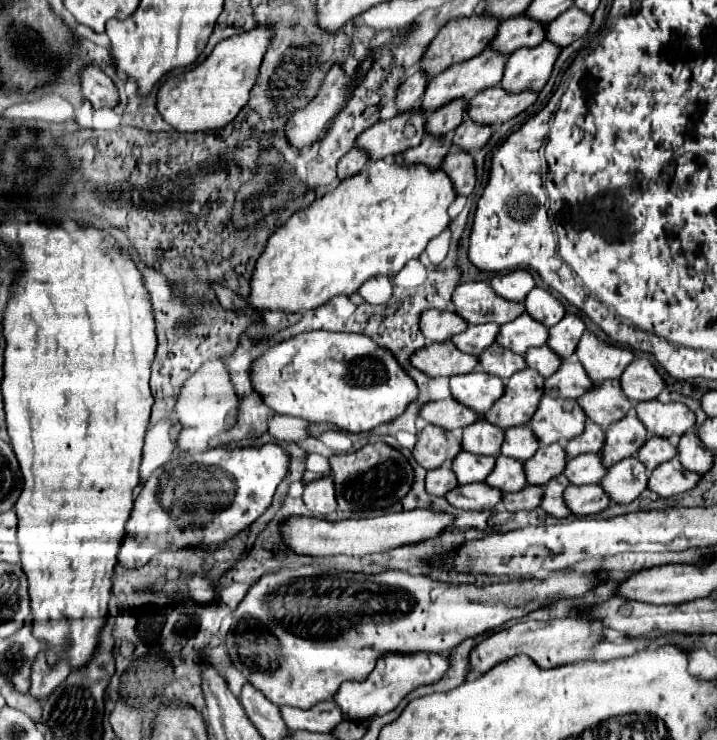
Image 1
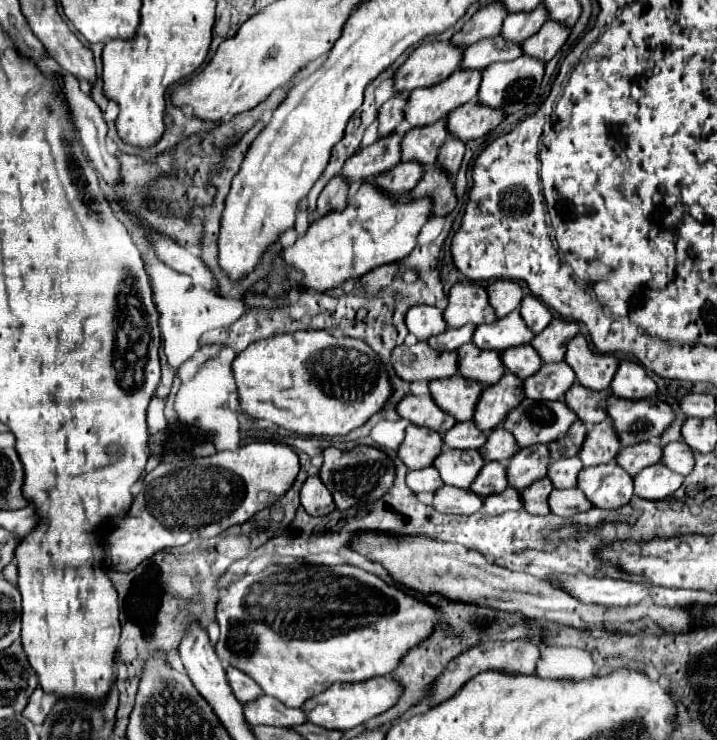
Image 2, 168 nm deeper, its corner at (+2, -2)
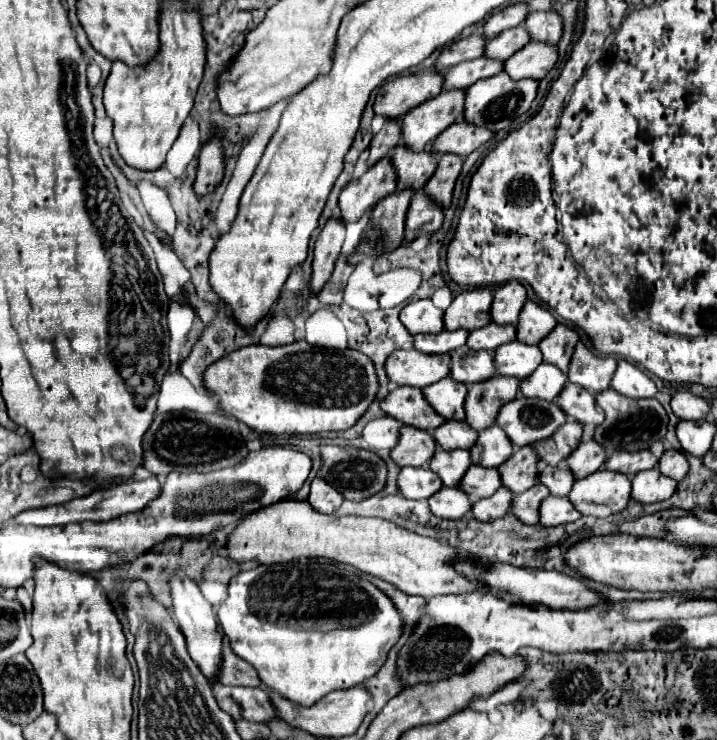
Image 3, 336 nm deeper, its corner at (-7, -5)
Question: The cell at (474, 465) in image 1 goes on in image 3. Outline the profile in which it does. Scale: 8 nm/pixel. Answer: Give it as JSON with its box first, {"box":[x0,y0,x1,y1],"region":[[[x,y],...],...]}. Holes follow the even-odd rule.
{"box":[430,450,472,486],"region":[[[438,450],[430,460],[430,470],[440,476],[444,486],[458,486],[470,464],[472,462],[468,450]]]}

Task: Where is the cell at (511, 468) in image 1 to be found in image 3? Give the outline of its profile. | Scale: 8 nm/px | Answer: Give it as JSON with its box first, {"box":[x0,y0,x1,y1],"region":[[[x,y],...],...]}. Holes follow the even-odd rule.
{"box":[458,466,500,502],"region":[[[470,466],[468,474],[458,484],[458,490],[468,494],[472,502],[482,500],[492,496],[500,488],[500,474],[496,468],[480,468],[480,466]]]}

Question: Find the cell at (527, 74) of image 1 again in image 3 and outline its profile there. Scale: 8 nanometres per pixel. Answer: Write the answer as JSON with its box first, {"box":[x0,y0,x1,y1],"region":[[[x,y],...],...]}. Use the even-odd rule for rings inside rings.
{"box":[462,72,538,132],"region":[[[506,72],[490,76],[488,80],[478,80],[470,88],[466,88],[462,118],[468,124],[480,126],[480,128],[488,128],[492,132],[504,130],[504,128],[508,128],[512,124],[514,118],[522,116],[530,108],[532,100],[536,98],[536,90],[538,90],[538,82],[536,80],[532,80],[532,78],[512,80]]]}

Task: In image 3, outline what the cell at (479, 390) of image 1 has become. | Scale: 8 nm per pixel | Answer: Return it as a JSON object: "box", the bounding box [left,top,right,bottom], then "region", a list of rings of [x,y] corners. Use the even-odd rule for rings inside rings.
{"box":[422,376,468,420],"region":[[[450,376],[444,380],[422,388],[422,394],[426,402],[442,416],[442,418],[454,418],[454,420],[464,420],[464,398],[466,398],[468,388]]]}

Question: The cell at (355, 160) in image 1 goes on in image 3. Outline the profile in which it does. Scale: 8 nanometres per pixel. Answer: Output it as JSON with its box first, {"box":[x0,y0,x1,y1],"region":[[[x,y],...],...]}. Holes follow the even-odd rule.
{"box":[310,220,346,294],"region":[[[328,220],[314,246],[314,262],[312,262],[312,278],[310,278],[312,294],[318,294],[328,282],[334,264],[338,260],[344,236],[346,236],[346,226],[340,220]]]}

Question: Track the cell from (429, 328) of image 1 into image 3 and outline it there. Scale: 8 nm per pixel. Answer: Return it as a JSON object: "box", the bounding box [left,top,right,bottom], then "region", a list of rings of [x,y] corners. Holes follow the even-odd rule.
{"box":[400,300,444,334],"region":[[[416,300],[402,308],[400,322],[410,334],[436,334],[444,330],[444,312],[438,310],[432,300]]]}

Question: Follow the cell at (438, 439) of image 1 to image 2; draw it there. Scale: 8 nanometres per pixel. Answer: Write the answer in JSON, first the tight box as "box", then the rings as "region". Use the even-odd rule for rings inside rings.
{"box":[397,425,443,471],"region":[[[409,425],[397,453],[401,461],[413,471],[413,469],[423,469],[427,465],[433,465],[435,457],[439,457],[441,451],[443,451],[443,437],[439,433],[427,427]]]}

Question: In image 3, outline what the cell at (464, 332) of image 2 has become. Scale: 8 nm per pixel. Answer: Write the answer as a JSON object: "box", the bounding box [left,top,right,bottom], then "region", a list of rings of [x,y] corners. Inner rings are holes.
{"box":[414,330,468,354],"region":[[[442,330],[438,334],[416,334],[414,348],[424,354],[444,354],[464,346],[466,340],[468,340],[468,330],[460,330],[460,332]]]}

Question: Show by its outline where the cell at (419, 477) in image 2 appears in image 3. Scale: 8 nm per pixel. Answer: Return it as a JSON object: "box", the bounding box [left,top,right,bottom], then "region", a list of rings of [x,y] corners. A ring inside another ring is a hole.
{"box":[398,468,444,500],"region":[[[402,468],[398,474],[398,490],[408,500],[426,500],[436,494],[444,484],[428,468]]]}

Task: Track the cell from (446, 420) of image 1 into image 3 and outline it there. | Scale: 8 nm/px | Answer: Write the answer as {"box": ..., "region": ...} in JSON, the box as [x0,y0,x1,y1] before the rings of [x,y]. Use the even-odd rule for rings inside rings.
{"box":[380,388,444,430],"region":[[[394,388],[384,400],[380,400],[380,408],[402,424],[420,430],[434,430],[444,422],[444,418],[424,400],[420,388]]]}

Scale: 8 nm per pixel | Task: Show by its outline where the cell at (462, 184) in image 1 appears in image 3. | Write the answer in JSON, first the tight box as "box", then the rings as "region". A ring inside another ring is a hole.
{"box":[406,192,442,240],"region":[[[416,192],[410,200],[406,216],[406,240],[414,240],[420,234],[432,234],[442,226],[442,208],[432,202],[424,192]]]}

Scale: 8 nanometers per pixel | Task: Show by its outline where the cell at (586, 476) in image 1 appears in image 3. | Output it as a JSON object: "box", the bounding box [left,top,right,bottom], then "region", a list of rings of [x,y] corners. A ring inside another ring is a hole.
{"box":[538,466,574,496],"region":[[[544,466],[538,472],[538,482],[542,482],[554,496],[568,496],[574,484],[574,476],[566,466],[558,466],[558,468]]]}

